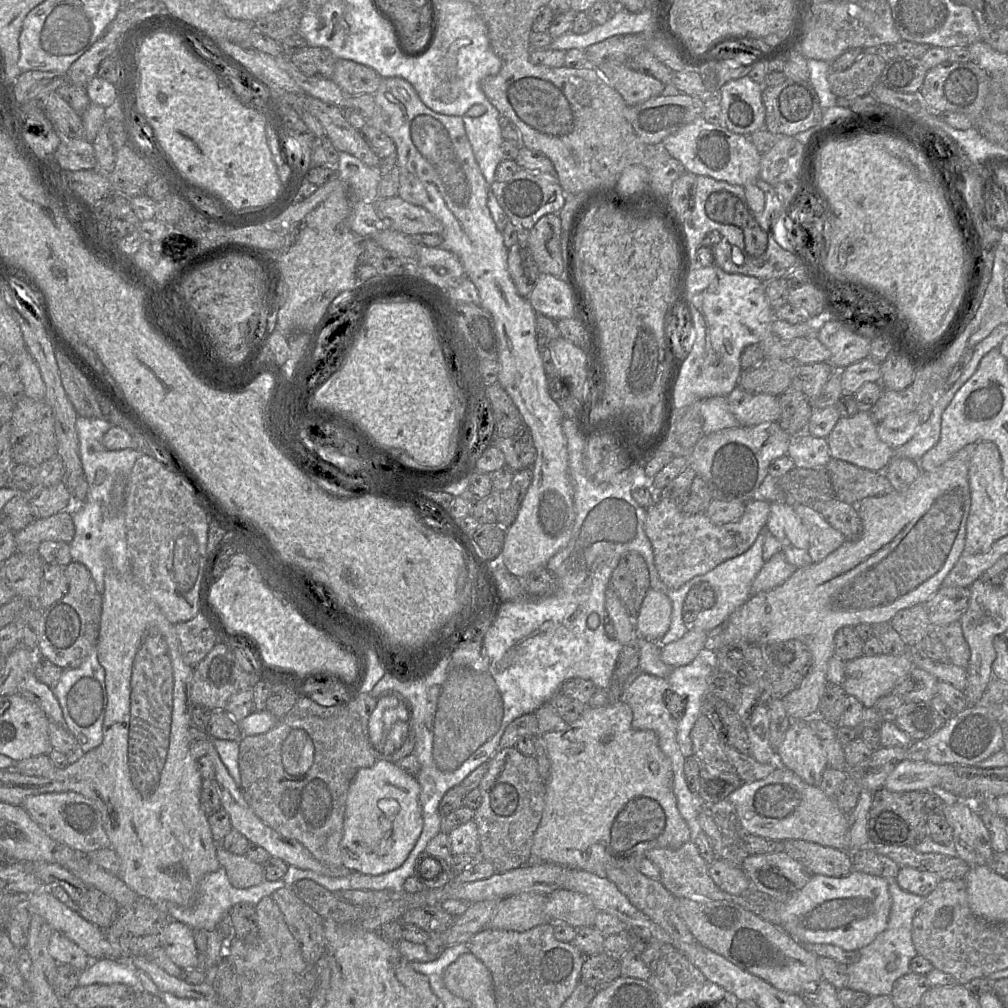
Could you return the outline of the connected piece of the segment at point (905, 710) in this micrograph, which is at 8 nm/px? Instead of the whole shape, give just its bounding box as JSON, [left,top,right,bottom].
[895,702,944,741]

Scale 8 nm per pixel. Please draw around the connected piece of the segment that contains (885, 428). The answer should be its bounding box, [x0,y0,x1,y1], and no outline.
[877,411,921,449]

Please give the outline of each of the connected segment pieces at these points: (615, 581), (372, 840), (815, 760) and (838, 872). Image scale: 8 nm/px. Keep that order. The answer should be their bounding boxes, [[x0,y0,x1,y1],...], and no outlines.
[[610,552,650,619],[340,760,423,875],[776,721,828,786],[784,839,853,878]]

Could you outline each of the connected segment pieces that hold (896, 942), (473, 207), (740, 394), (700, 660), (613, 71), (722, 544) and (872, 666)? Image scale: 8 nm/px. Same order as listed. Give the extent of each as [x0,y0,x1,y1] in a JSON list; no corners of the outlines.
[[845,880,925,997],[366,77,574,578],[727,385,779,427],[667,648,712,757],[595,63,665,106],[644,498,770,589],[841,650,913,708]]

